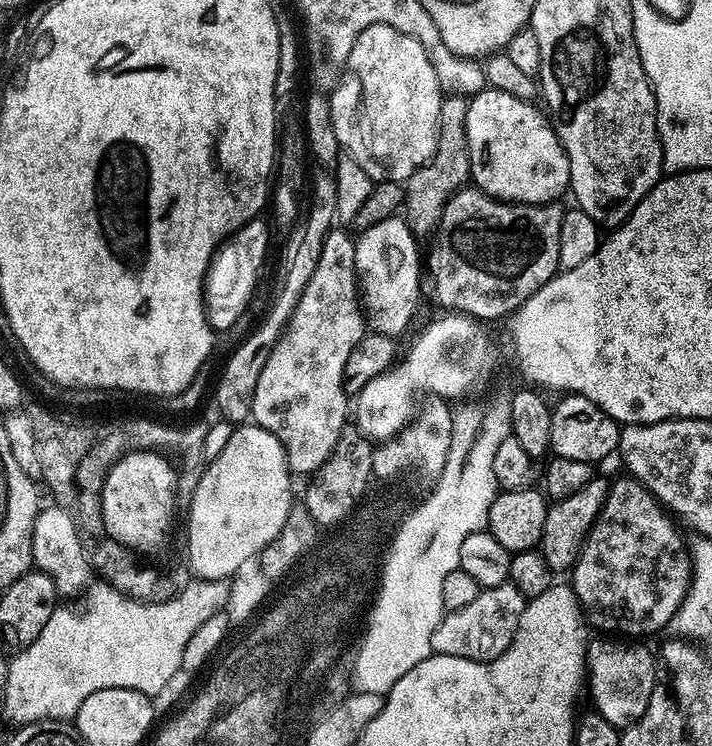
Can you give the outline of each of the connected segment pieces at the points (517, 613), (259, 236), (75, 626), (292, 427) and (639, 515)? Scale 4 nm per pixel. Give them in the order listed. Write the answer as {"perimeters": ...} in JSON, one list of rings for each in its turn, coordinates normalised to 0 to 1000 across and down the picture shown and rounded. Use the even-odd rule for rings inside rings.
{"perimeters":[[[[718,780],[678,790],[649,818],[624,822],[607,851],[608,875],[676,887],[697,885],[719,863],[737,808],[737,799]]],[[[365,292],[354,295],[327,316],[320,318],[299,342],[298,351],[292,357],[292,369],[287,373],[287,417],[292,421],[292,434],[299,446],[309,448],[319,440],[329,438],[331,428],[348,413],[348,401],[360,386],[360,374],[365,370],[365,358],[369,357],[371,342],[376,338],[376,306],[368,296]]],[[[132,777],[119,788],[118,795],[100,808],[101,815],[90,810],[80,811],[49,861],[29,870],[21,878],[24,881],[13,886],[8,930],[3,934],[7,960],[25,973],[56,965],[93,968],[103,964],[115,941],[138,925],[194,925],[209,936],[218,934],[219,928],[254,895],[247,890],[247,879],[242,879],[242,869],[236,869],[242,858],[230,858],[230,853],[236,853],[236,842],[230,842],[230,826],[225,826],[230,815],[242,820],[242,808],[236,802],[219,806],[225,815],[216,815],[211,807],[185,803],[147,777]],[[213,820],[219,820],[225,842],[213,842]]],[[[462,310],[461,316],[452,324],[452,340],[447,340],[441,367],[435,367],[435,378],[430,378],[430,389],[424,389],[421,403],[404,433],[403,444],[382,466],[379,480],[374,480],[374,491],[368,491],[368,501],[362,501],[362,517],[357,523],[357,534],[354,535],[353,562],[364,574],[379,576],[379,582],[385,582],[385,587],[390,587],[390,592],[404,610],[406,629],[416,635],[420,635],[420,633],[441,635],[454,626],[465,614],[466,605],[479,582],[486,578],[487,568],[483,567],[487,563],[490,567],[492,563],[492,531],[483,523],[483,497],[486,496],[486,485],[492,480],[492,469],[497,469],[497,464],[503,464],[503,458],[510,453],[514,444],[514,424],[508,417],[508,402],[503,395],[503,377],[500,374],[500,324],[493,315],[489,318],[486,312],[472,310]]],[[[876,635],[872,643],[861,642],[855,647],[851,673],[801,763],[801,787],[815,808],[822,832],[833,843],[872,847],[869,851],[876,855],[904,855],[899,853],[916,853],[942,838],[947,823],[966,800],[975,768],[969,729],[961,725],[948,701],[951,698],[900,643]]]]}

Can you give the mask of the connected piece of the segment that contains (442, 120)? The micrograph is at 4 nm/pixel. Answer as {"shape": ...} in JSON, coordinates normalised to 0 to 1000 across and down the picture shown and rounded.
{"shape":[[[624,129],[615,147],[612,200],[587,229],[567,247],[566,288],[586,318],[600,318],[618,296],[624,273],[659,245],[663,235],[663,200],[654,180],[654,153],[660,138],[656,129]]]}

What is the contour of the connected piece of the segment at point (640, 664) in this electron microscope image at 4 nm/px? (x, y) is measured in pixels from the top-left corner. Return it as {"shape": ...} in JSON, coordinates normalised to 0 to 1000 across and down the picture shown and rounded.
{"shape":[[[834,855],[827,859],[822,879],[823,914],[834,941],[833,948],[858,972],[867,976],[882,975],[899,965],[902,957],[906,956],[917,932],[917,924],[924,916],[924,906],[921,906],[924,890],[920,878],[917,874],[914,877],[907,867],[899,865],[903,863],[899,861],[878,861],[874,858],[867,858],[868,861],[846,861],[837,857],[843,855]]]}

